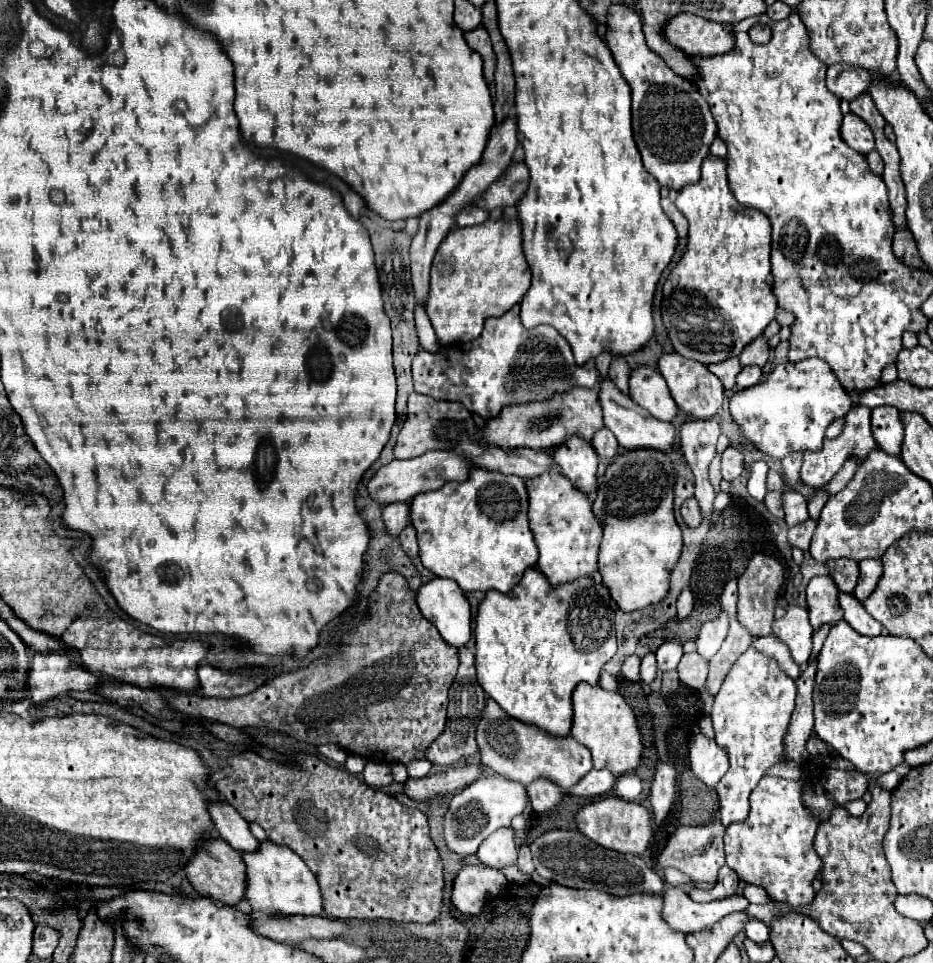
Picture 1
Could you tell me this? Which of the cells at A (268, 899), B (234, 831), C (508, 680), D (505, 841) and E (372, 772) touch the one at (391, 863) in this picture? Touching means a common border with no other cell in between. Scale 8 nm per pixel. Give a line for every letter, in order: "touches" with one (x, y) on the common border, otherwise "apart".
A: touches (305, 865)
B: touches (236, 811)
C: apart
D: apart
E: touches (369, 785)

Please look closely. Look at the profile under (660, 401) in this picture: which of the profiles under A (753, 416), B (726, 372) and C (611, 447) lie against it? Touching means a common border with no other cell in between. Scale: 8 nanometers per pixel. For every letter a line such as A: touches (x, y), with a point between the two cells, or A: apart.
A: apart
B: apart
C: apart

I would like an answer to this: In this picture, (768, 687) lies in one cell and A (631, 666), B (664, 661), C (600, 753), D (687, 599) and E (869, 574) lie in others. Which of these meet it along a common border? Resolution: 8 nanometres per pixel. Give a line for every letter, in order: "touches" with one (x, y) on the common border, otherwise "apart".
A: apart
B: apart
C: apart
D: apart
E: apart

